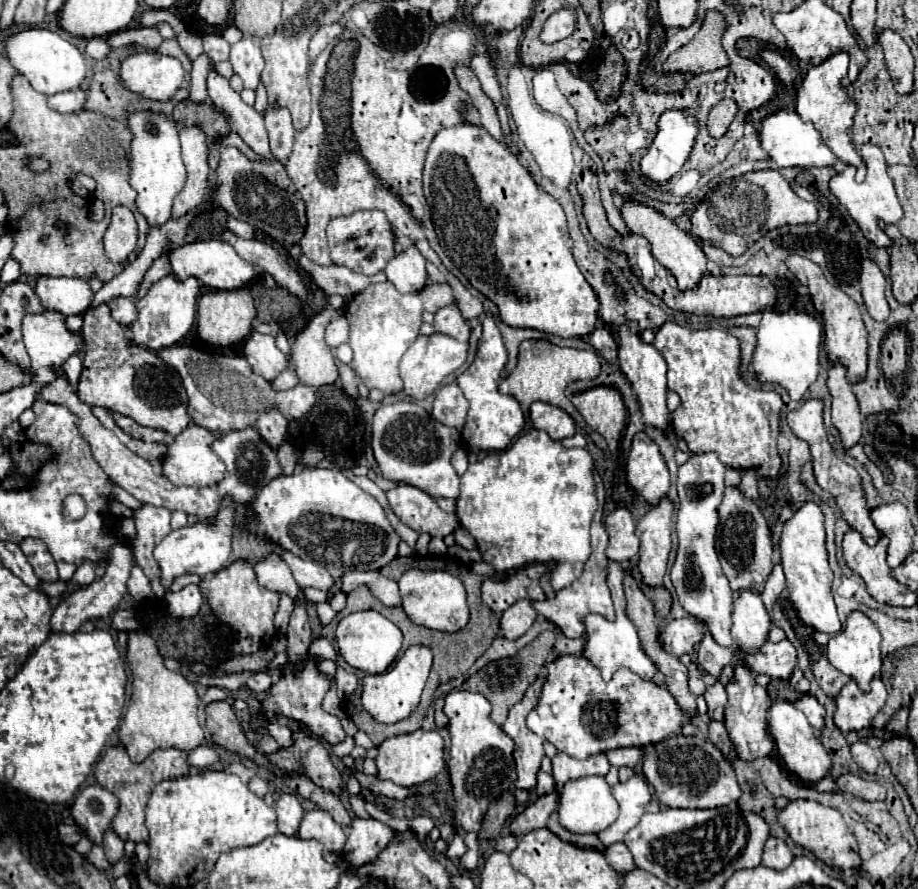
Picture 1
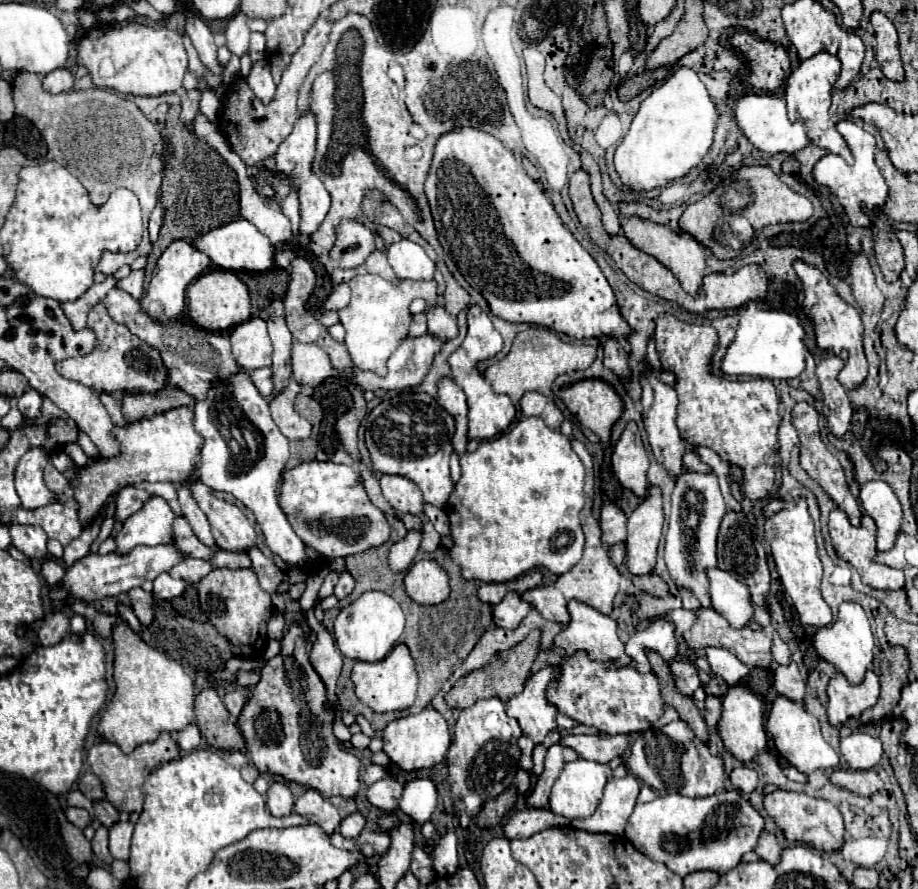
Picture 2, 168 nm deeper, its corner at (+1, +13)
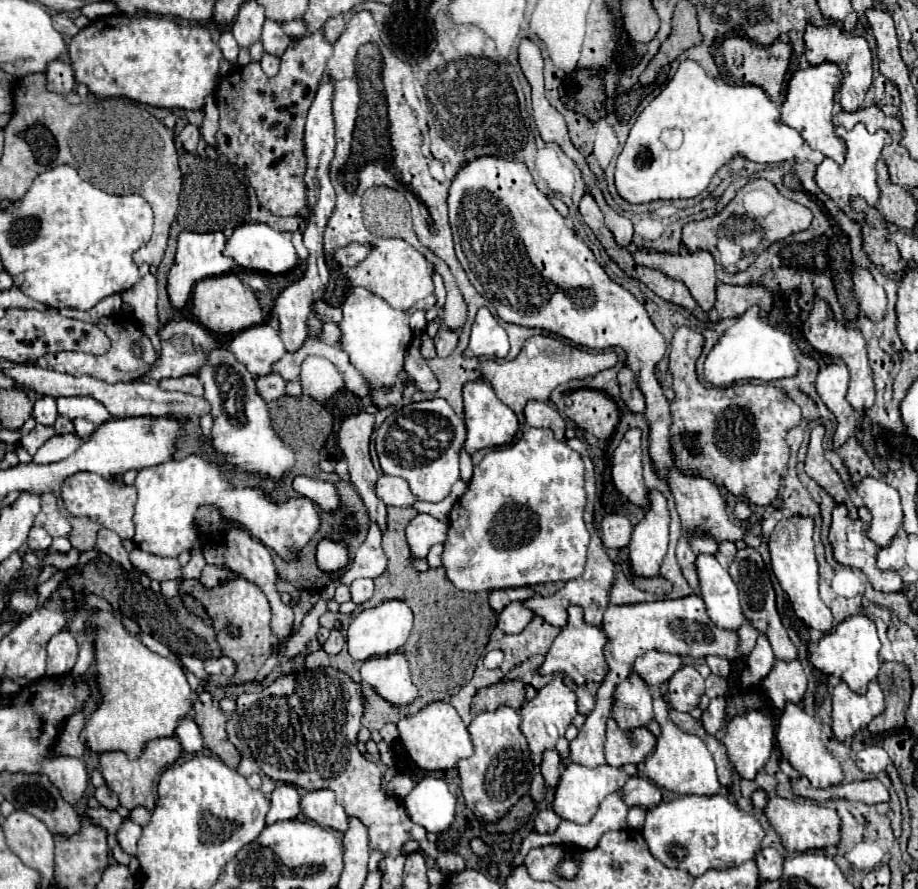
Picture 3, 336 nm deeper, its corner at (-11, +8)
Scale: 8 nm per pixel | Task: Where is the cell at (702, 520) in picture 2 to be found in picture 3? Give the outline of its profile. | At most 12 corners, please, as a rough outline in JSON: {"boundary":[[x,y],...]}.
{"boundary":[[693,537],[693,553],[713,553],[719,549],[719,543],[707,537]]}

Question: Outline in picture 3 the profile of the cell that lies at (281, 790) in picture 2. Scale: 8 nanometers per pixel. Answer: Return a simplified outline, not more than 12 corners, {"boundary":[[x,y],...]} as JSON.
{"boundary":[[295,785],[271,793],[267,823],[295,819],[301,813]]}

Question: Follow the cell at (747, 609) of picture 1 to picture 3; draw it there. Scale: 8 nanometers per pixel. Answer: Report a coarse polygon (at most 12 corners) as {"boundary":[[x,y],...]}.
{"boundary":[[713,555],[695,559],[699,597],[717,627],[745,623],[739,591]]}

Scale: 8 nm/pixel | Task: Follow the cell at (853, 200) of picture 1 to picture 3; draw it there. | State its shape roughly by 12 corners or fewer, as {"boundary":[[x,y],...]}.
{"boundary":[[857,123],[835,129],[845,163],[825,157],[819,189],[849,213],[849,199],[879,199],[875,163],[889,135]]}

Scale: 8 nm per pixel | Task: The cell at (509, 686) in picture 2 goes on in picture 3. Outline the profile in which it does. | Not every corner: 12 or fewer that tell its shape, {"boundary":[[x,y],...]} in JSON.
{"boundary":[[499,681],[473,697],[477,711],[521,709],[521,681]]}

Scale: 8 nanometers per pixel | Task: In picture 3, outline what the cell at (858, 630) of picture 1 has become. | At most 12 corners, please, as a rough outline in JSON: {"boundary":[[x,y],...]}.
{"boundary":[[853,615],[809,661],[865,693],[881,665],[875,623]]}

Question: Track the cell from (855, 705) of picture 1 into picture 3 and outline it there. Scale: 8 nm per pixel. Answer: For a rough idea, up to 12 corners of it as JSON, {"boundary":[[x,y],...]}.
{"boundary":[[877,681],[865,695],[833,691],[831,729],[845,741],[885,709]]}

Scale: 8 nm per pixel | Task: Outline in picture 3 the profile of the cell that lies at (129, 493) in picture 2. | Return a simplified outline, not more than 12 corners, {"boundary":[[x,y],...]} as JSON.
{"boundary":[[75,473],[65,509],[133,539],[137,489],[119,475]]}

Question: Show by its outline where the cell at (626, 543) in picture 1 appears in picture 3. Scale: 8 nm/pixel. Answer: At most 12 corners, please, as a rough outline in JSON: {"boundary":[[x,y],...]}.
{"boundary":[[623,515],[601,521],[601,541],[609,549],[629,543],[633,527]]}

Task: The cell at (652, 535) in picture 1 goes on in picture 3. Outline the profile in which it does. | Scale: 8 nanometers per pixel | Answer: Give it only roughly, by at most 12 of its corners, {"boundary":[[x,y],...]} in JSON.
{"boundary":[[649,491],[629,561],[637,575],[659,575],[669,541],[667,501]]}

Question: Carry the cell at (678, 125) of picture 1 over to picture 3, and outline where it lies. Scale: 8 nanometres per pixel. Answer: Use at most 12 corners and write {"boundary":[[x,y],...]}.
{"boundary":[[681,61],[617,159],[627,203],[693,199],[801,135],[755,85]]}

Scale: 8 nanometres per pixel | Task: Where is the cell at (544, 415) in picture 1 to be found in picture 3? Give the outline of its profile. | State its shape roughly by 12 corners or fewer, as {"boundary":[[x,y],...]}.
{"boundary":[[529,401],[525,423],[529,427],[553,429],[565,439],[565,421],[547,403]]}

